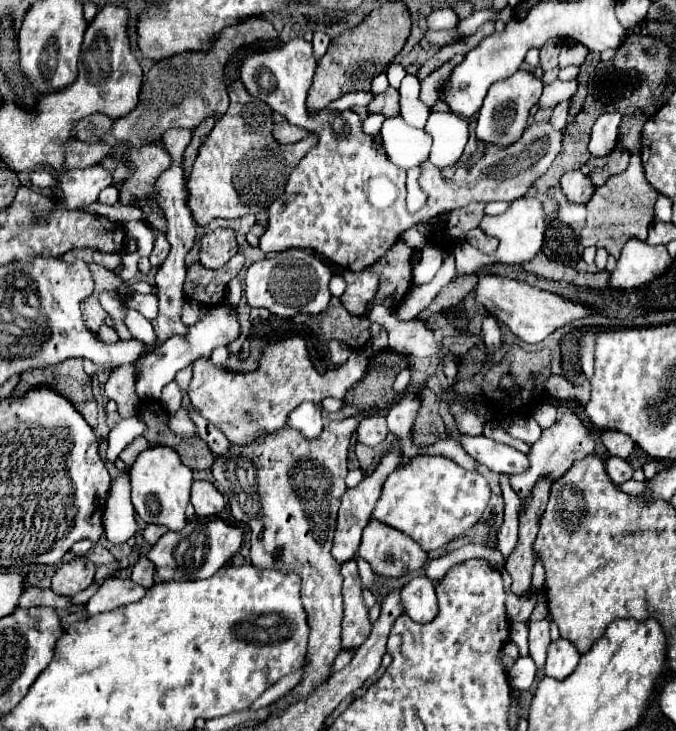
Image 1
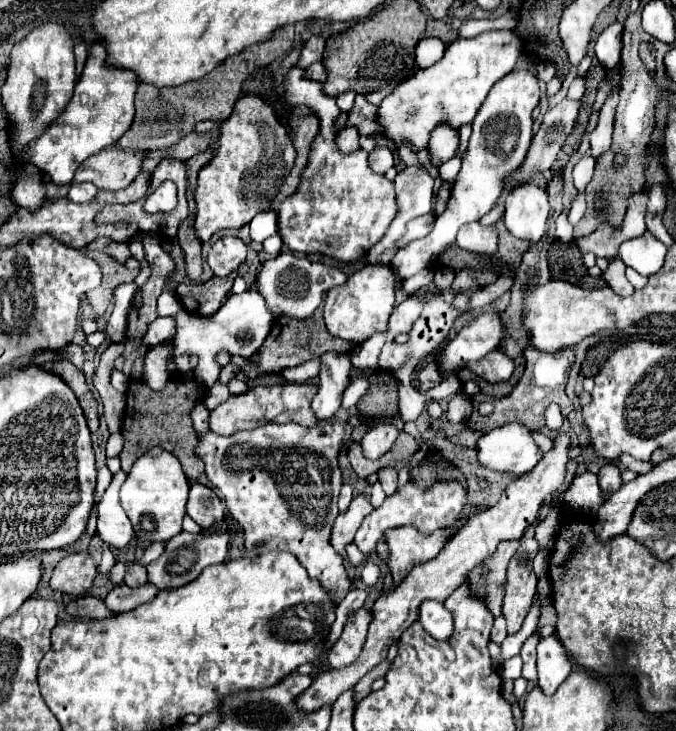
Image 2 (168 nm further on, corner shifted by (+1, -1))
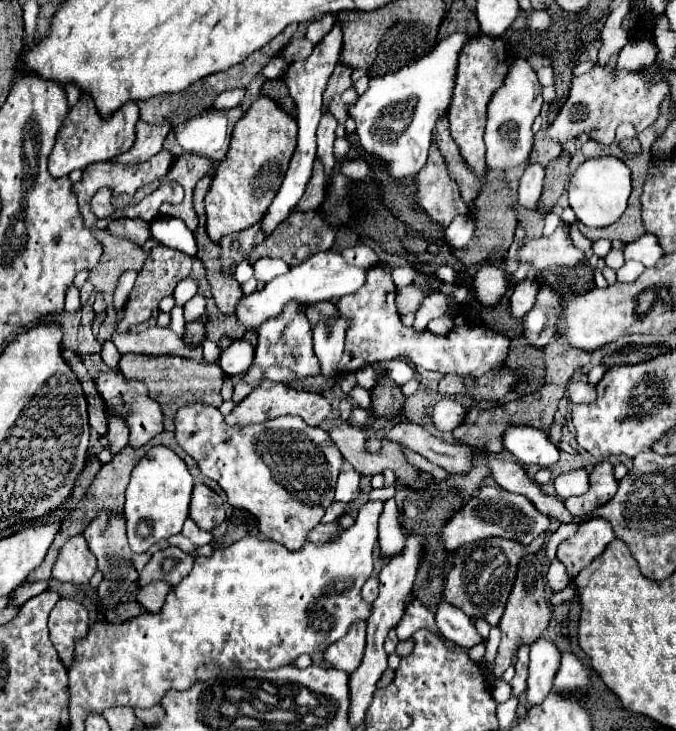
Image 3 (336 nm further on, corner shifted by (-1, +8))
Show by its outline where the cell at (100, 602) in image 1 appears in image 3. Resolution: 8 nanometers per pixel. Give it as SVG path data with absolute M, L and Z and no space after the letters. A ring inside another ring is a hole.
M154 581L142 589L138 589L136 599L142 607L146 607L150 613L158 613L164 605L164 597L172 591L172 585L166 583L166 591L164 591L164 581Z

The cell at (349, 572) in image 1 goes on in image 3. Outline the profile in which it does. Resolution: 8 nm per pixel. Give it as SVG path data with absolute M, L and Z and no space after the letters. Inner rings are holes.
M354 623L352 629L340 639L336 641L336 645L330 645L324 651L324 659L340 671L352 673L354 669L358 669L362 655L364 655L364 645L366 645L366 623Z

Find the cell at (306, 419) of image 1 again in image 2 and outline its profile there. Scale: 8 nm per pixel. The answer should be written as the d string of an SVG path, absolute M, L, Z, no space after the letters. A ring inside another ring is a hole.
M328 352L322 356L322 368L320 368L320 390L312 400L314 416L320 418L320 422L330 420L334 412L340 408L342 394L350 382L348 372L352 368L348 354Z

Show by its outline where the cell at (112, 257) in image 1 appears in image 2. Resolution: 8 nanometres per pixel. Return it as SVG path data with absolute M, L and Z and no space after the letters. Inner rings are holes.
M102 238L102 240L96 240L94 244L90 244L88 246L90 250L102 250L102 252L106 252L106 254L110 254L116 262L126 262L128 258L130 258L130 250L128 250L128 244L126 242L112 242L112 240L106 240L106 238Z

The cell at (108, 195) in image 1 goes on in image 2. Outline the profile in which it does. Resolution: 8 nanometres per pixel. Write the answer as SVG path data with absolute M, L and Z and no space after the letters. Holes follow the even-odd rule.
M80 184L80 186L70 186L70 192L68 192L68 198L72 202L80 202L80 204L90 204L94 202L94 196L98 196L98 188L94 184Z

